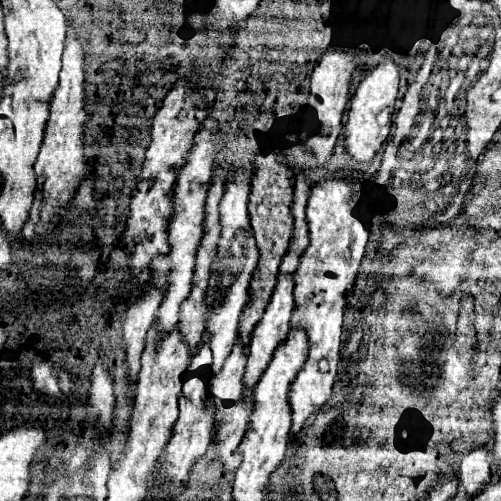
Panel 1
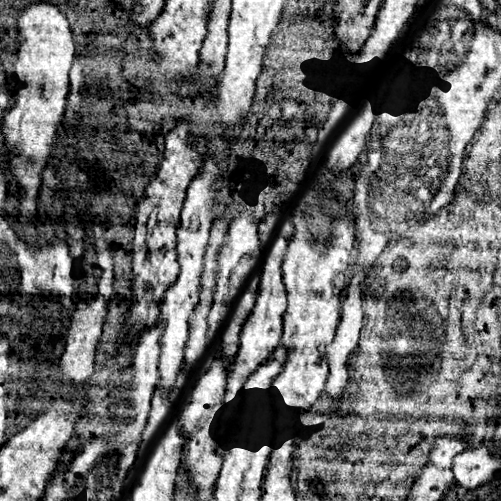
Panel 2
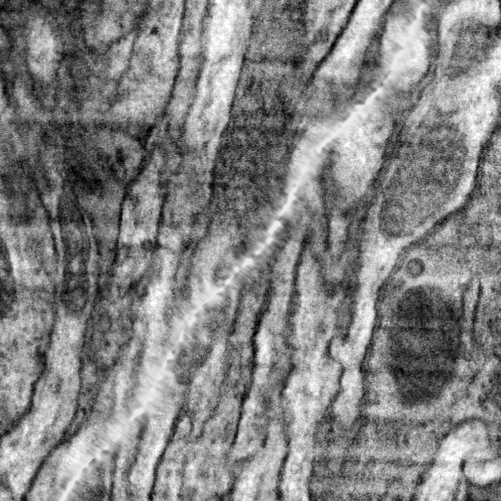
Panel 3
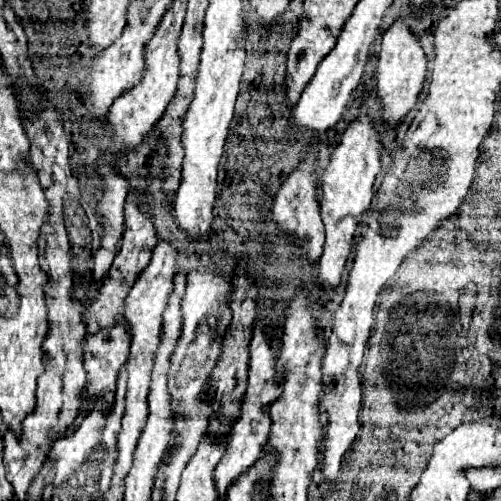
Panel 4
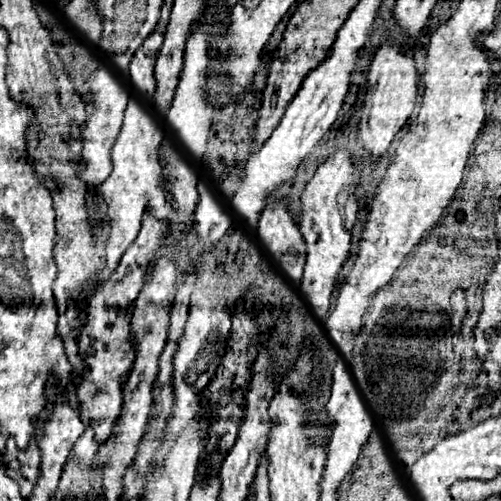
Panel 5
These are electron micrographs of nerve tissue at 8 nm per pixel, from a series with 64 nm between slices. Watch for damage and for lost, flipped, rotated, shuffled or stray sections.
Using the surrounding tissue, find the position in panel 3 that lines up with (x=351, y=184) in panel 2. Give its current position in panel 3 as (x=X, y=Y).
(x=369, y=189)

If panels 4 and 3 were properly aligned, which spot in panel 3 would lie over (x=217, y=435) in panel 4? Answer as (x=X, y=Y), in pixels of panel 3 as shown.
(x=220, y=430)

